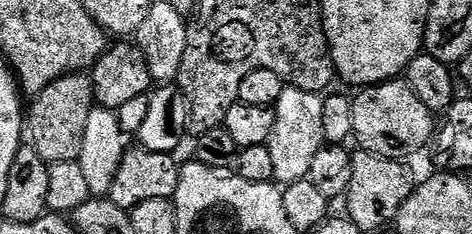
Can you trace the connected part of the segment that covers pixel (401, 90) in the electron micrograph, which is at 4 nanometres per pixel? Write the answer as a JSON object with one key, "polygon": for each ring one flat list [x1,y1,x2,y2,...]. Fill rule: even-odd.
{"polygon":[[399,78,390,79,387,83,376,83,373,87,366,87,355,92,352,99,352,108,354,109,354,129,352,130,355,142,360,142,359,146,365,151,381,155,387,159,407,160,407,155,416,155,424,146,431,144,434,139,434,127,432,131,432,119,434,112,426,109,422,101,410,89,407,81,401,81]]}

